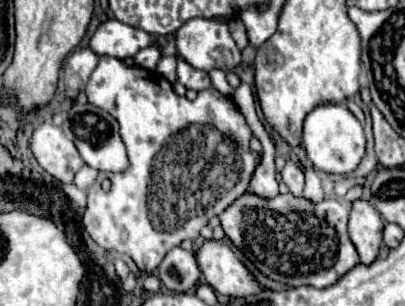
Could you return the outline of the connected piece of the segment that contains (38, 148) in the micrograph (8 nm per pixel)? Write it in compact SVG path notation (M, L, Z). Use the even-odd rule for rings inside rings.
M42 123L34 129L30 149L38 165L62 183L72 183L76 171L84 165L76 145L52 123Z

